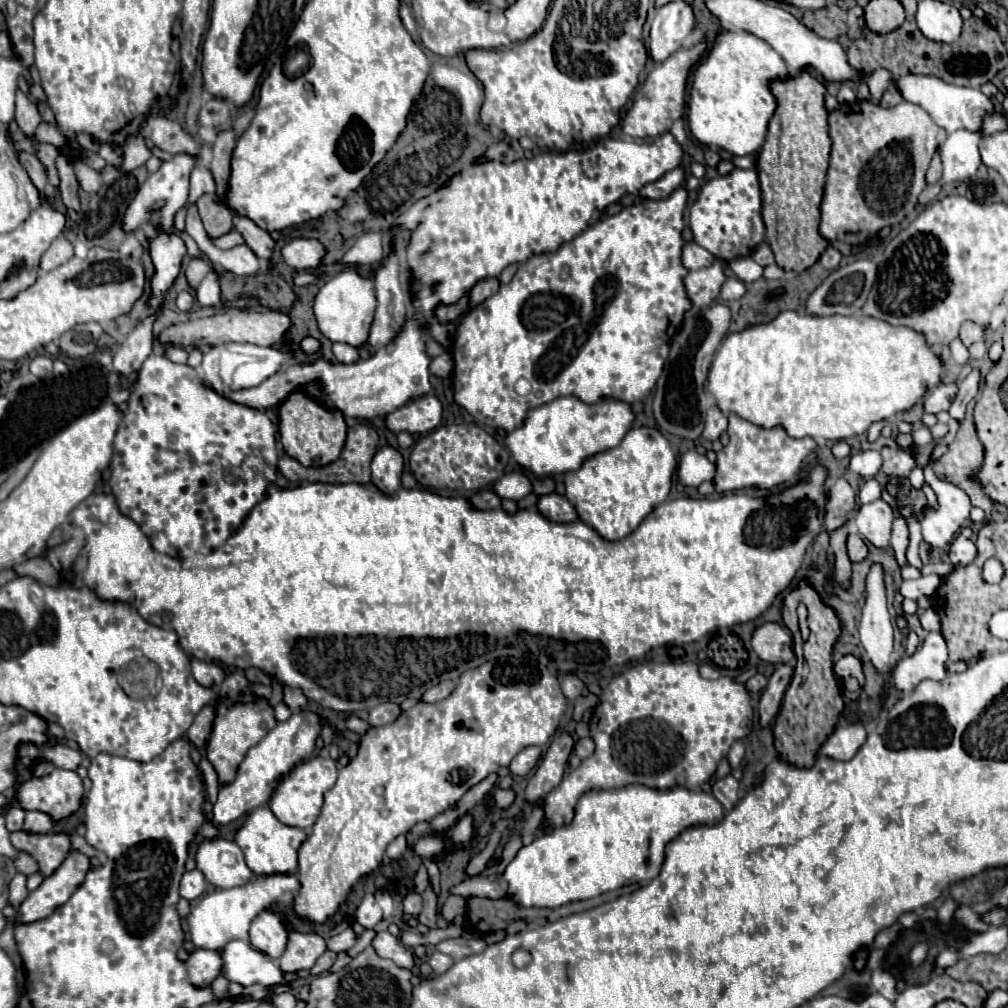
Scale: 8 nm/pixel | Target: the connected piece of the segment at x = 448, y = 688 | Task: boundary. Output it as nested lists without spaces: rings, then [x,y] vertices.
[[[441,681],[439,685],[435,685],[435,687],[431,687],[431,689],[427,689],[427,691],[425,691],[423,701],[427,701],[427,703],[441,701],[441,699],[449,697],[453,689],[455,689],[455,681]]]

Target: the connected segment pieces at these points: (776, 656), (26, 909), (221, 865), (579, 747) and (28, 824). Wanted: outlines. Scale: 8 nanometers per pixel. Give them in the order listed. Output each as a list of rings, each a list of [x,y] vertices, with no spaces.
[[[765,623],[755,629],[751,647],[761,661],[767,663],[789,663],[793,661],[793,639],[791,633],[779,623]]]
[[[71,851],[61,867],[27,895],[15,913],[15,923],[35,923],[49,917],[83,883],[91,863],[79,851]]]
[[[221,837],[201,841],[195,851],[195,863],[205,879],[221,889],[243,885],[253,877],[241,849],[233,841]]]
[[[591,737],[579,739],[579,741],[575,743],[575,753],[577,753],[581,759],[589,757],[589,755],[593,753],[593,749],[595,749],[595,743],[593,743],[593,739],[591,739]]]
[[[27,811],[23,829],[31,831],[31,833],[49,833],[55,829],[55,821],[51,815],[47,815],[43,811]]]

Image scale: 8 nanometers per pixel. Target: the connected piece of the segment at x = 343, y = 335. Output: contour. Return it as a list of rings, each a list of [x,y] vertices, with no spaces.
[[[351,269],[351,271],[337,273],[319,289],[313,311],[317,317],[319,329],[327,339],[359,347],[367,341],[375,307],[377,307],[377,299],[375,299],[373,279]]]

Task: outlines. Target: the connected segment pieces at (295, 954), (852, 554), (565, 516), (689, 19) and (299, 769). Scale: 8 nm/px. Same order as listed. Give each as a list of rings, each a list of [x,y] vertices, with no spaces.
[[[289,929],[289,943],[285,953],[277,959],[283,973],[295,973],[301,969],[311,969],[317,957],[327,949],[325,939],[319,935],[303,935]]]
[[[849,533],[847,551],[849,551],[849,559],[853,563],[863,561],[867,557],[867,545],[865,545],[865,541],[863,541],[863,537],[859,533]]]
[[[549,493],[549,495],[539,497],[537,509],[541,515],[545,515],[547,519],[551,519],[555,523],[569,523],[569,521],[579,519],[575,509],[571,507],[571,503],[559,493]]]
[[[667,3],[661,7],[651,23],[651,59],[655,63],[665,61],[677,51],[683,39],[693,31],[695,17],[689,3]]]
[[[317,755],[309,761],[303,761],[295,769],[291,769],[291,773],[283,777],[283,781],[277,785],[269,801],[269,809],[281,823],[289,827],[309,829],[319,817],[319,811],[323,805],[323,793],[335,785],[335,779],[337,779],[337,765],[333,759],[325,759]]]

